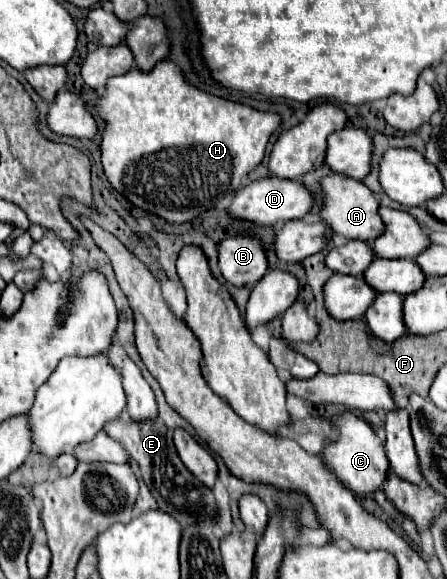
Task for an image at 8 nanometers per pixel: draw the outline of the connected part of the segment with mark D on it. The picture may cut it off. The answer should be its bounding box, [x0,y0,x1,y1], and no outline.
[229,176,315,226]

